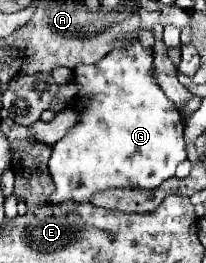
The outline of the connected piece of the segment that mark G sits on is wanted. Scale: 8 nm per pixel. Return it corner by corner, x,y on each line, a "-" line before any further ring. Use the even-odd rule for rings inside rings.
132,40
126,48
114,48
98,64
76,66
72,72
72,82
78,86
74,110
78,112
80,122
76,122
74,128
52,146
48,168
56,190
50,196
50,202
86,202
94,192
114,186
158,188
164,180
172,178
176,166
186,160
186,144
182,138
184,122
176,104
156,84
152,48
144,48
138,40

